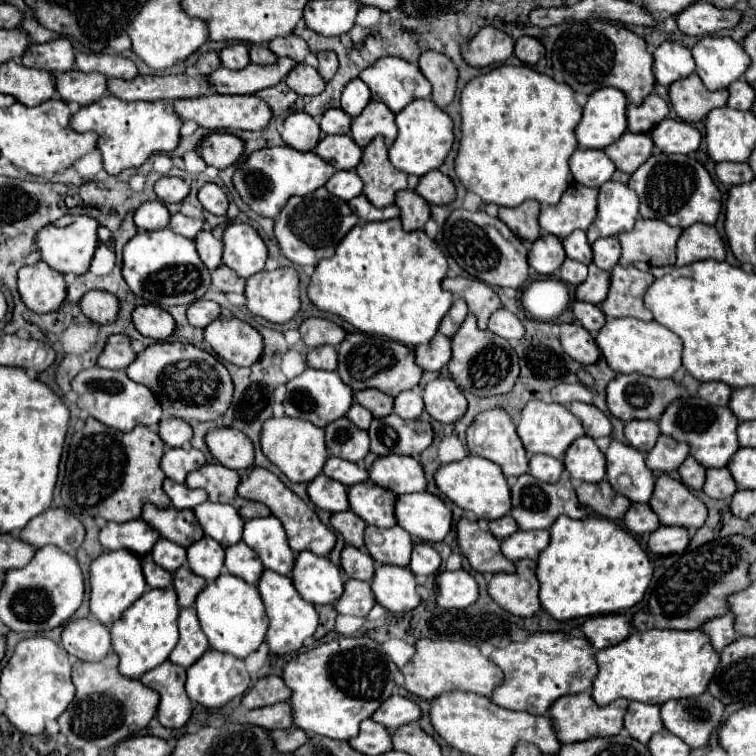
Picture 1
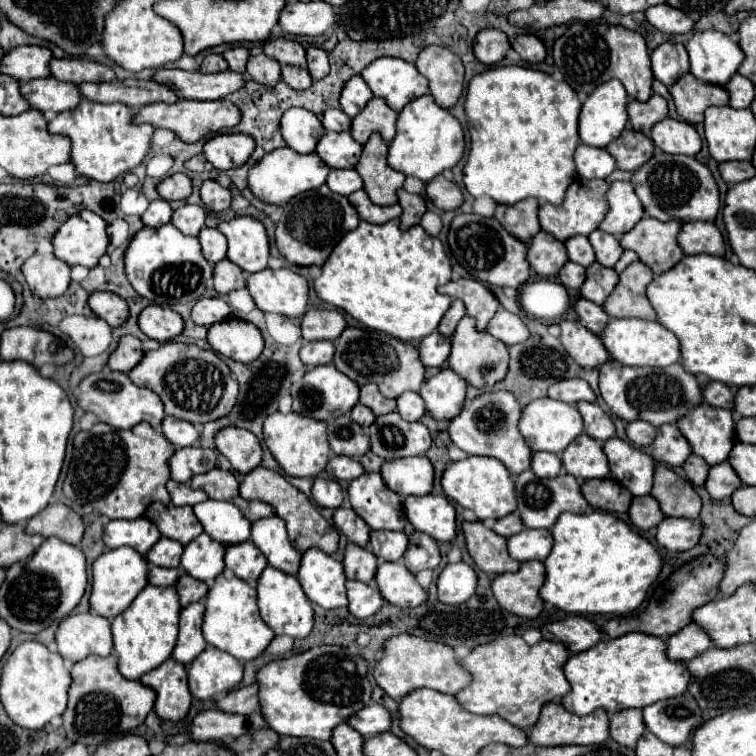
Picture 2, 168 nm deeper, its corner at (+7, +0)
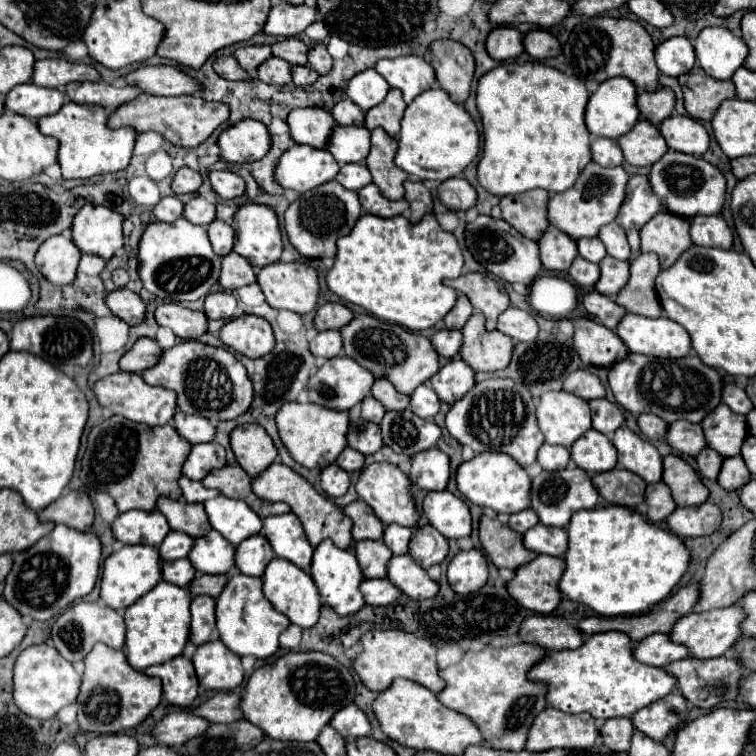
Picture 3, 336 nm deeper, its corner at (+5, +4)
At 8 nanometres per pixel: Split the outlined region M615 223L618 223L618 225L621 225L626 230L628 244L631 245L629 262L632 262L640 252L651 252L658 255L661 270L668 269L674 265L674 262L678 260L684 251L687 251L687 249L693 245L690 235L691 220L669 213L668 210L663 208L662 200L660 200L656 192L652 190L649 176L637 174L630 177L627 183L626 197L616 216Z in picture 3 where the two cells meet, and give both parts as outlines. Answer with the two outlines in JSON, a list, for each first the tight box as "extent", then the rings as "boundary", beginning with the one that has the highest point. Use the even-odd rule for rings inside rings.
[{"extent":[615,176,662,262],"boundary":[[[631,176],[627,183],[626,197],[615,219],[615,223],[626,230],[628,244],[631,245],[629,262],[641,252],[640,230],[662,210],[662,200],[652,190],[649,176]]]},{"extent":[640,211,693,270],"boundary":[[[659,211],[640,230],[640,251],[658,255],[661,270],[668,269],[693,245],[690,228],[688,218]]]}]

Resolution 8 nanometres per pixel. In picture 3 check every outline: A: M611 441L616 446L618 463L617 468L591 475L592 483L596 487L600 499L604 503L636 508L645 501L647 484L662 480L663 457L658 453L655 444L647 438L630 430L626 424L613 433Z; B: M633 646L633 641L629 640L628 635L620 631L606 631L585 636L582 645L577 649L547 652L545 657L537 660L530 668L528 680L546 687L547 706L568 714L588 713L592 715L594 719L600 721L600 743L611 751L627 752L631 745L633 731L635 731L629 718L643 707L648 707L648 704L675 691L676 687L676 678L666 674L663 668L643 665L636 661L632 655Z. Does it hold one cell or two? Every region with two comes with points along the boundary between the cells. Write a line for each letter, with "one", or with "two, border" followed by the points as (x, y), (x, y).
A: two, border (618, 467), (631, 470), (646, 484)
B: two, border (629, 717), (616, 716), (600, 722)

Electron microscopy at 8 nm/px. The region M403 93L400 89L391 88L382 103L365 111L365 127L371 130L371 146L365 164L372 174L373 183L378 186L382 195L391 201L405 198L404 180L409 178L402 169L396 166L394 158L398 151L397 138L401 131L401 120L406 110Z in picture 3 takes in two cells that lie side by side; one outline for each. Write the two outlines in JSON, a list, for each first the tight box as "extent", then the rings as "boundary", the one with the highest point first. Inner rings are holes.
[{"extent":[365,88,406,138],"boundary":[[[391,88],[382,103],[365,111],[365,127],[368,130],[381,128],[390,137],[398,138],[406,106],[402,91]]]},{"extent":[365,129,409,201],"boundary":[[[384,129],[371,130],[371,146],[365,164],[372,174],[373,183],[391,201],[405,198],[403,184],[409,178],[394,162],[398,146],[397,138],[390,137]]]}]

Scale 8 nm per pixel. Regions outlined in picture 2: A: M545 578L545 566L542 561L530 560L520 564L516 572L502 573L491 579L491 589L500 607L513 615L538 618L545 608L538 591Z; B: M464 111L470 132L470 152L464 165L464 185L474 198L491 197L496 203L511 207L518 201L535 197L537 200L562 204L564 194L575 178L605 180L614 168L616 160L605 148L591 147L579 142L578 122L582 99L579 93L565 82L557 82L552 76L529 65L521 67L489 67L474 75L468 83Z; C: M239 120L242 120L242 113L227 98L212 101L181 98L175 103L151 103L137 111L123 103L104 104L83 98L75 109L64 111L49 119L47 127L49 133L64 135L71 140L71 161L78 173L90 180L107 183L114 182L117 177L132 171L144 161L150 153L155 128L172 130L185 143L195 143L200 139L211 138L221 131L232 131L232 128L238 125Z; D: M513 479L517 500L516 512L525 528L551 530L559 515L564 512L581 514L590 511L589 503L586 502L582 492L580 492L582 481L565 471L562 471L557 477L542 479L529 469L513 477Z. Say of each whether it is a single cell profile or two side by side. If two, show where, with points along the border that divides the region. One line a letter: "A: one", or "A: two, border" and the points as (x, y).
A: one
B: two, border (579, 142), (572, 156), (578, 176)
C: two, border (136, 111), (133, 117), (136, 123), (147, 122), (154, 128)
D: one

